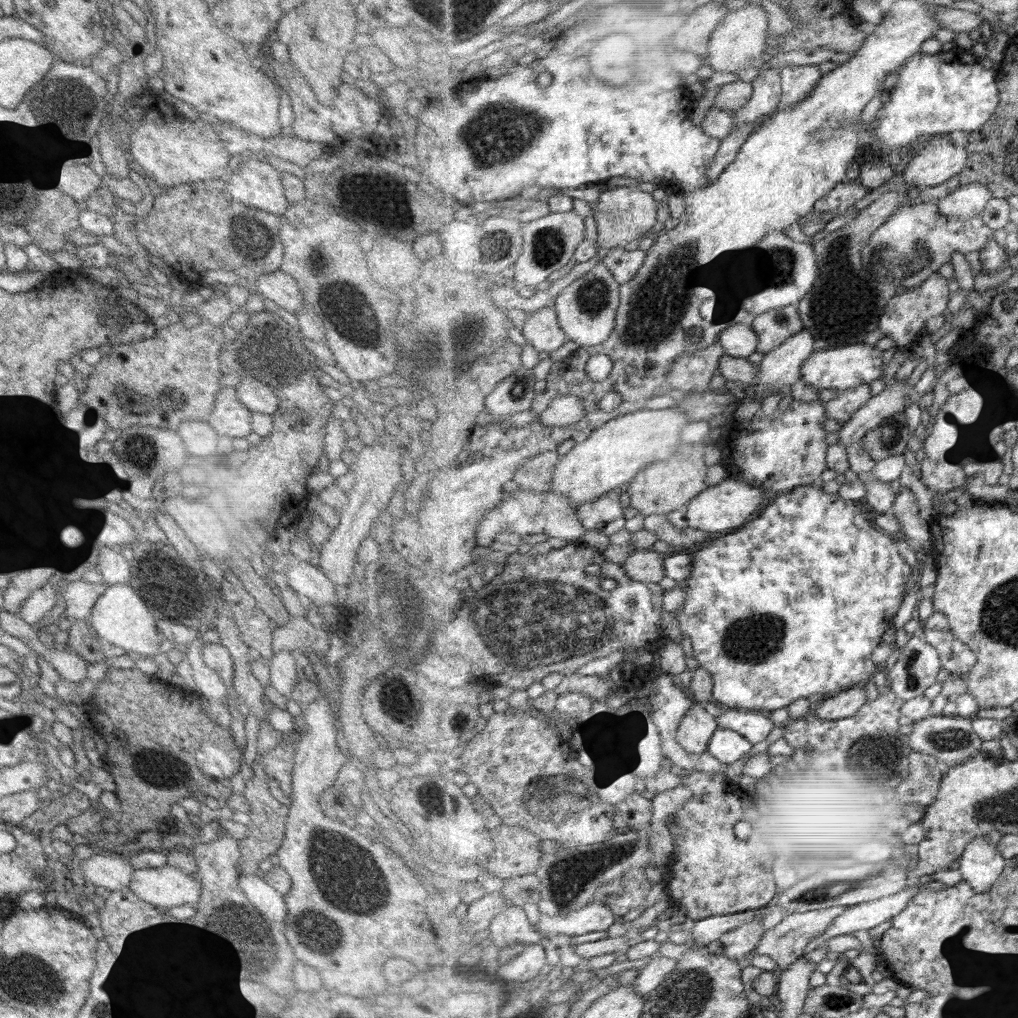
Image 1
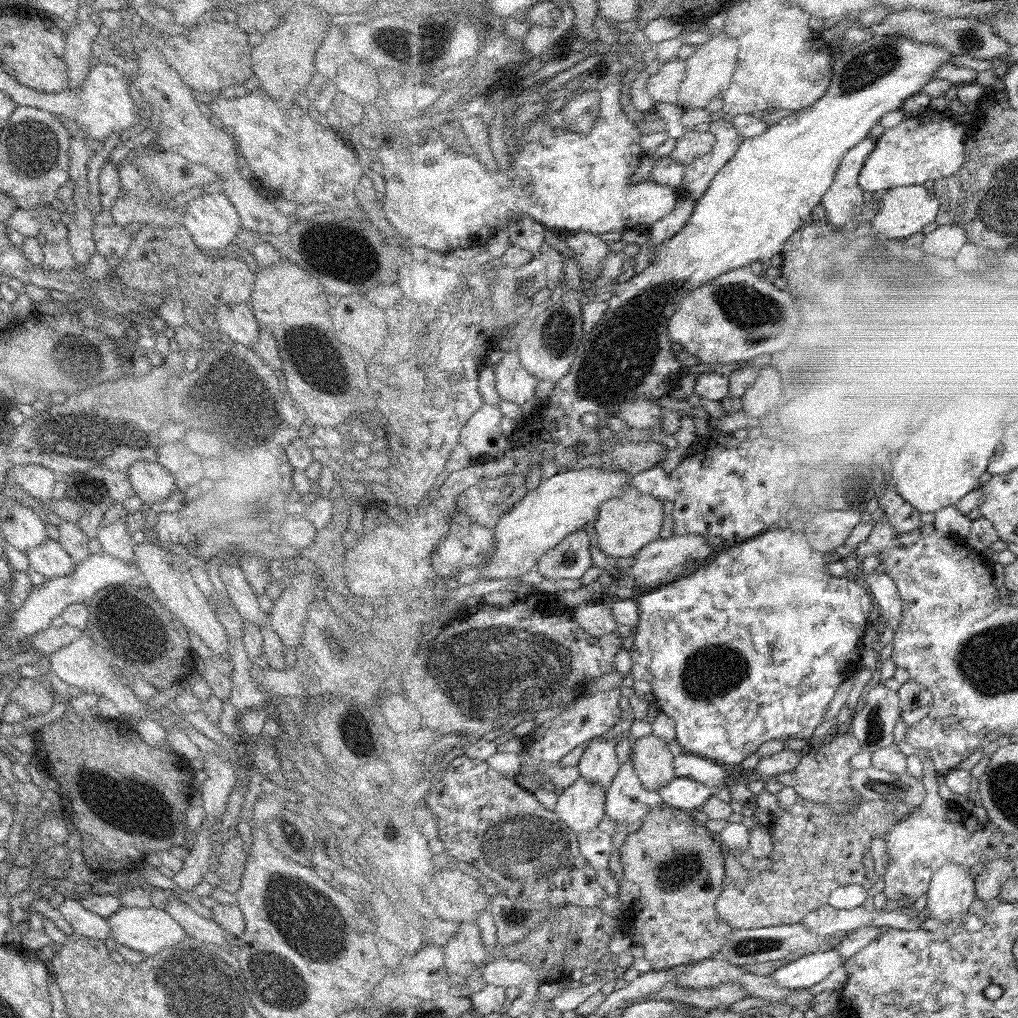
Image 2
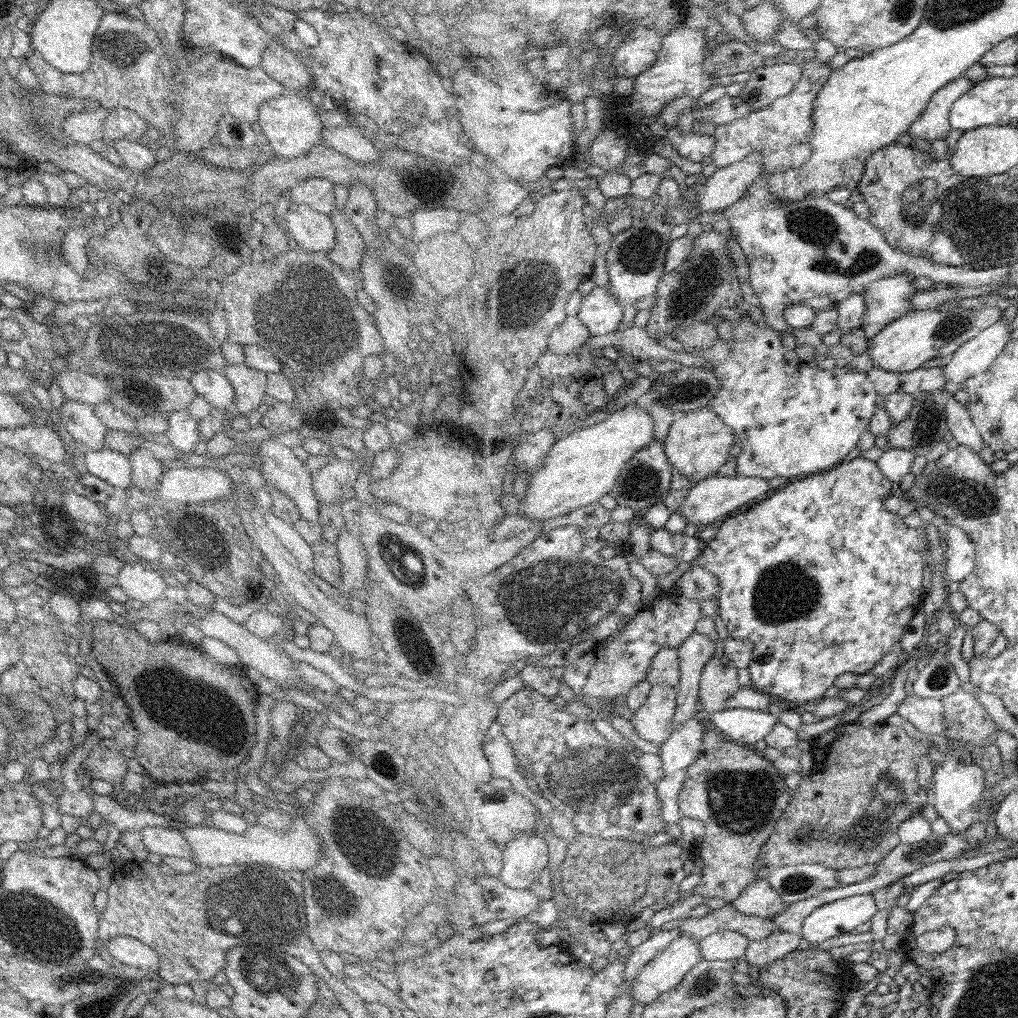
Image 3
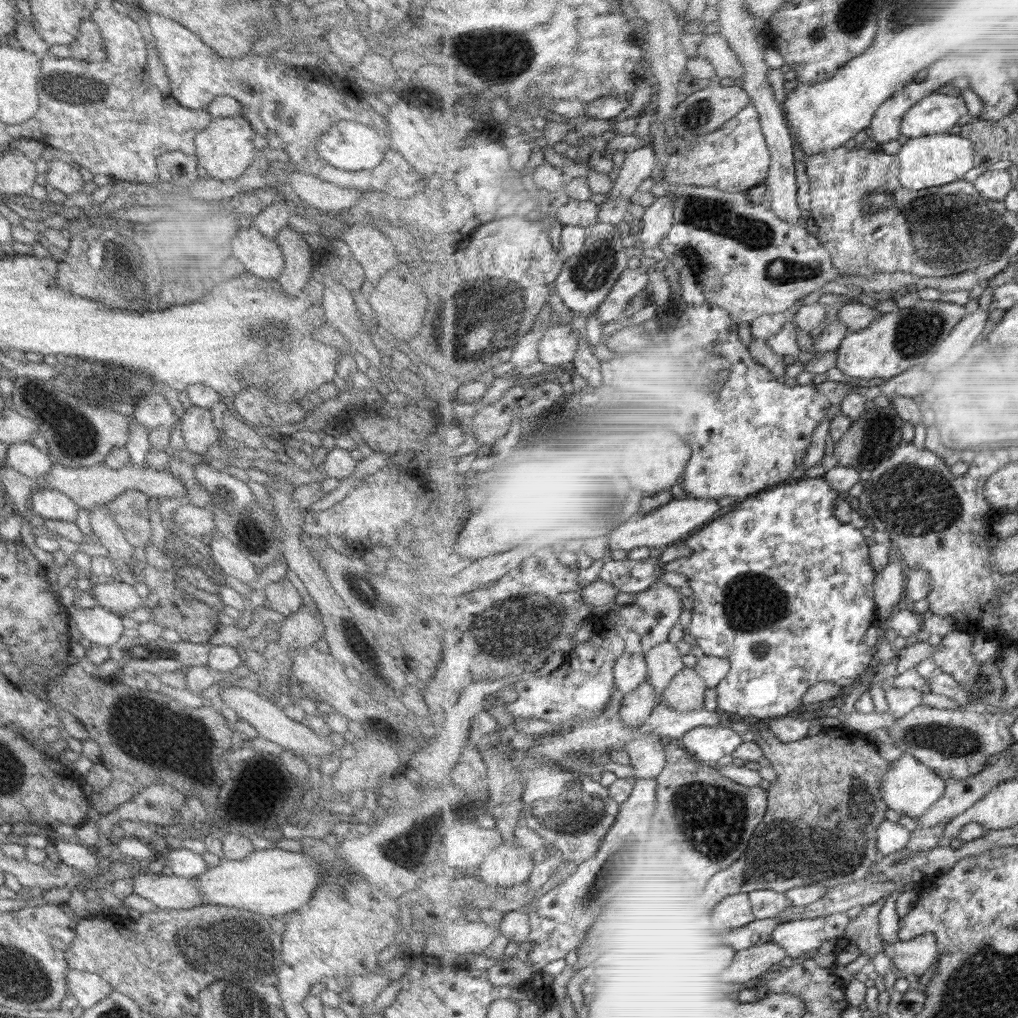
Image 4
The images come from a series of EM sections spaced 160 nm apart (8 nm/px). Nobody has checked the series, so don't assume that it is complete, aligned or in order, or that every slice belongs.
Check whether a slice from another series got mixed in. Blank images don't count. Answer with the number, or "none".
none

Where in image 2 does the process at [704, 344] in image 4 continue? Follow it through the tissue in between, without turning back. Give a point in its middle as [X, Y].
[739, 492]

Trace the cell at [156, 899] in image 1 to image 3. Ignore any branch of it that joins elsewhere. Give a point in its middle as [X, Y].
[297, 850]

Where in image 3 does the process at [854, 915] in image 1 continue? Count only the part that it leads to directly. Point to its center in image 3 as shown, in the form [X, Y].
[837, 920]

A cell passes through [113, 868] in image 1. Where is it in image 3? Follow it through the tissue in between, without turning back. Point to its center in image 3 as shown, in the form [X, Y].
[163, 841]

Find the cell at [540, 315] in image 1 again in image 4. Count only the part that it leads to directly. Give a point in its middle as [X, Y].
[559, 345]

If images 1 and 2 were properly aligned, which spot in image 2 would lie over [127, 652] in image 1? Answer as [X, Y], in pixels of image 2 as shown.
[90, 696]

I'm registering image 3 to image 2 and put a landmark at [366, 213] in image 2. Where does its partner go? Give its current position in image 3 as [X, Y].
[451, 135]

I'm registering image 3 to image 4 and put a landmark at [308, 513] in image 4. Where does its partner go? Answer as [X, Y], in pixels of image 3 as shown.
[346, 477]

